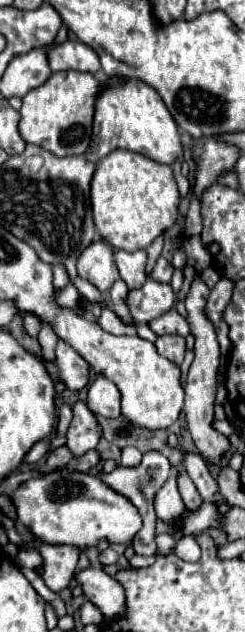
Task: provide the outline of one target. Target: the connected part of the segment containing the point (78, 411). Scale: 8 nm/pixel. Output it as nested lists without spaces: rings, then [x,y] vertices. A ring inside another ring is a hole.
[[[75,403],[73,405],[73,421],[67,431],[67,447],[73,453],[73,457],[81,457],[97,443],[101,441],[101,425],[95,417],[95,413],[85,405],[85,403]]]

